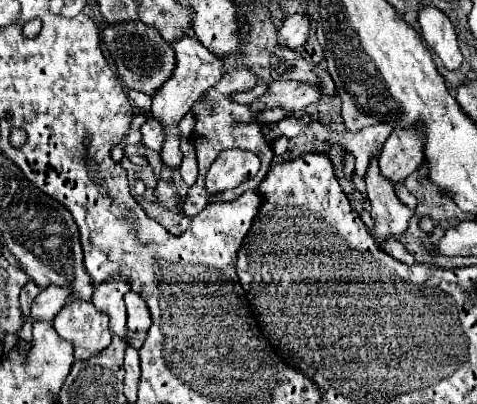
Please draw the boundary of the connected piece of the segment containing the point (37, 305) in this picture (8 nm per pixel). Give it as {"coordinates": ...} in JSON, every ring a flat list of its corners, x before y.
{"coordinates":[[50,285,44,291,40,291,40,295,34,299,34,303,30,307,28,317,24,319,20,337,28,341,28,337,32,335,34,321,52,321,56,317,56,313,64,307,68,297,70,297,68,289,60,289,60,287,54,287,54,285]]}

